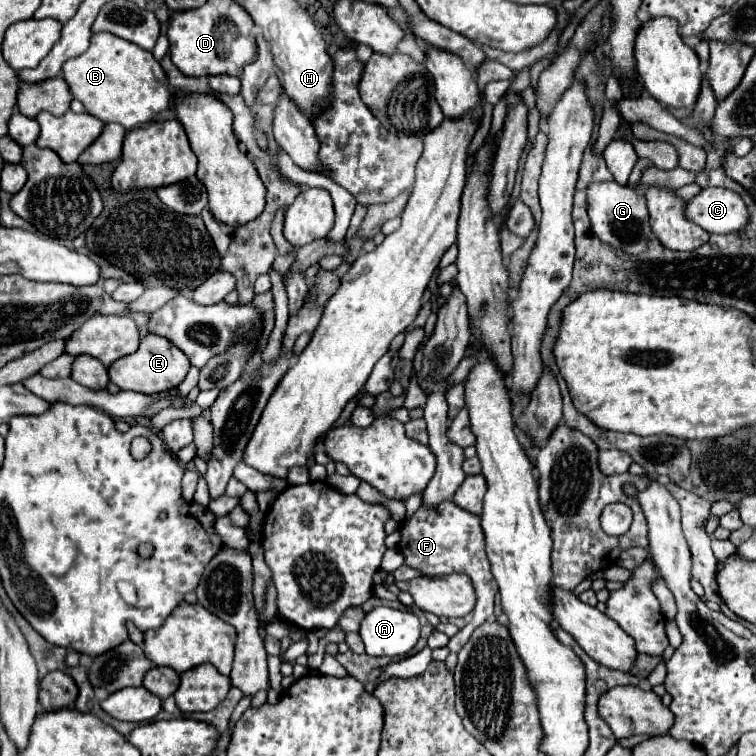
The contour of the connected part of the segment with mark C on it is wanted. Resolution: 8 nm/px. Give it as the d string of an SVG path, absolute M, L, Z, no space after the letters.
M724 187L702 189L700 195L696 195L694 199L688 201L686 215L694 223L698 223L704 231L708 231L708 233L720 233L720 235L738 233L738 231L742 231L750 223L750 213L748 213L746 203L742 201L742 197L736 191L730 191L730 189L724 189Z

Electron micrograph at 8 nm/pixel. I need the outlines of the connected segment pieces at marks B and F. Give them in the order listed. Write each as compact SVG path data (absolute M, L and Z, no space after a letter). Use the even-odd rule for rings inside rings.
M94 33L90 47L76 59L68 59L68 63L64 63L62 75L70 93L82 101L86 113L102 119L104 123L120 123L124 129L152 121L156 113L170 105L166 73L152 53L112 33Z
M452 501L440 503L436 509L418 509L414 517L402 527L400 551L406 557L406 565L422 571L428 577L450 575L450 573L466 573L476 589L476 607L472 611L472 621L460 629L448 643L448 649L458 653L470 639L472 631L486 621L494 611L494 597L498 593L496 583L492 581L492 573L488 567L488 559L484 553L484 531L480 527L480 517L468 513L454 505Z

